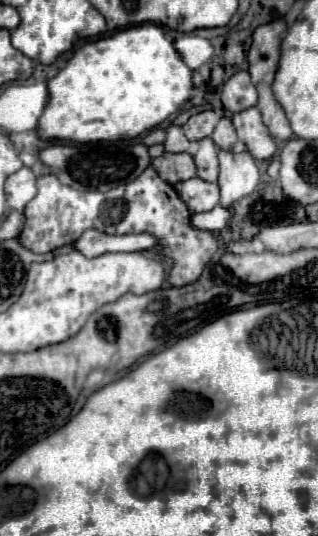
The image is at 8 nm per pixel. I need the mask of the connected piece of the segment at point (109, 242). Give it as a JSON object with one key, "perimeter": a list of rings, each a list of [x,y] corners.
{"perimeter":[[[88,229],[74,247],[86,257],[98,257],[108,251],[144,251],[156,247],[156,237],[150,233],[130,235],[106,235],[96,229]]]}

